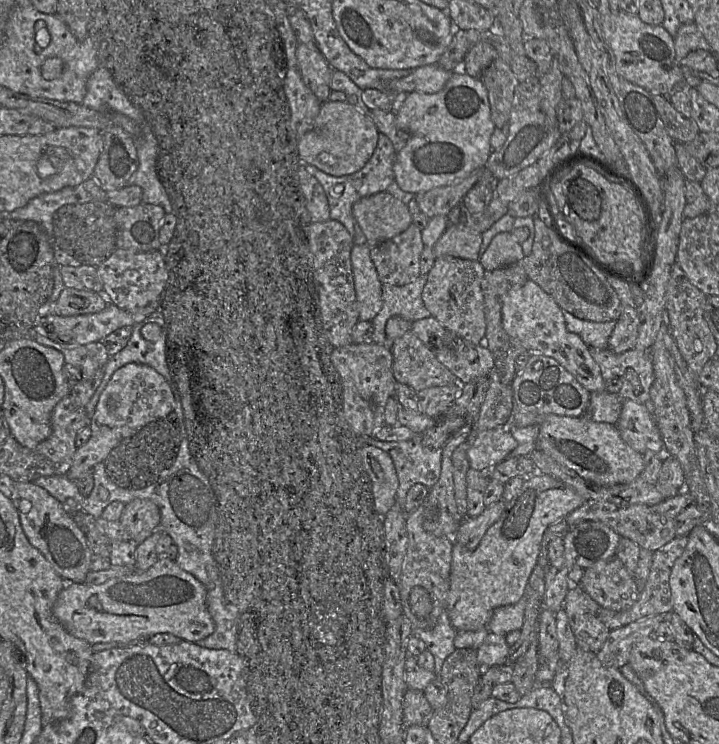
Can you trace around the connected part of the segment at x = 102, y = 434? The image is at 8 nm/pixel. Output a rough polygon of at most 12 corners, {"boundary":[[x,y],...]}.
{"boundary":[[150,366],[117,369],[66,476],[76,481],[122,440],[175,412]]}

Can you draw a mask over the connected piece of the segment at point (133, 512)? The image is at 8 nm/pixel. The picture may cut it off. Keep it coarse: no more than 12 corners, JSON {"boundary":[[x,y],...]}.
{"boundary":[[147,499],[125,504],[120,523],[135,545],[159,529],[158,506]]}

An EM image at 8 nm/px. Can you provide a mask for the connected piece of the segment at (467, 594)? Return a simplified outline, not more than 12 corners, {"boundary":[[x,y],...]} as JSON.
{"boundary":[[535,472],[475,550],[453,542],[446,612],[487,627],[524,596],[546,529],[587,500]]}

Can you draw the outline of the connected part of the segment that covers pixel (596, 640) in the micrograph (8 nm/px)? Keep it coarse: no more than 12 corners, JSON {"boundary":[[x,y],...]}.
{"boundary":[[579,584],[563,609],[580,650],[597,653],[610,629]]}

